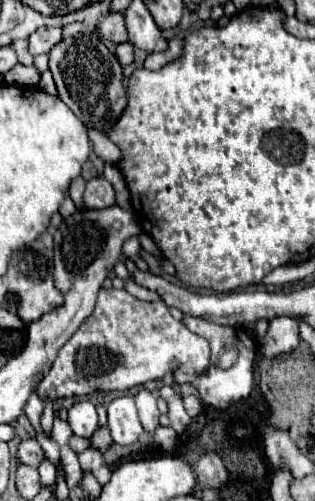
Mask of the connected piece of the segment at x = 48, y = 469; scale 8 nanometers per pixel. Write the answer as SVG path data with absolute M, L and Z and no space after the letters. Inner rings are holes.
M44 459L42 463L40 463L40 479L42 479L42 485L50 485L50 483L54 483L56 481L56 467L48 461L48 459Z

